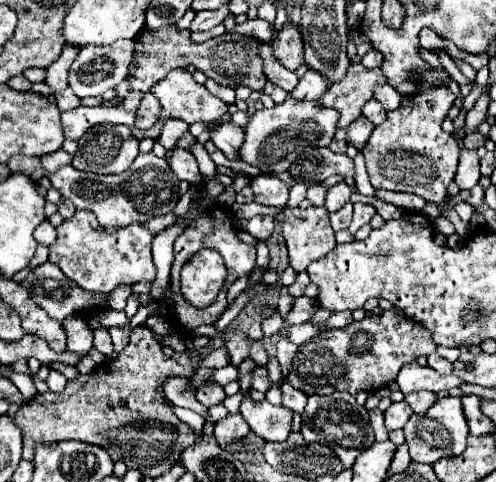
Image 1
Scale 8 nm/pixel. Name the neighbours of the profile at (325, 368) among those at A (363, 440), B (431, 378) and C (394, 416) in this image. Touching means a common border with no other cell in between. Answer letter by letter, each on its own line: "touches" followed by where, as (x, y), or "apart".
A: touches (333, 393)
B: touches (401, 367)
C: apart

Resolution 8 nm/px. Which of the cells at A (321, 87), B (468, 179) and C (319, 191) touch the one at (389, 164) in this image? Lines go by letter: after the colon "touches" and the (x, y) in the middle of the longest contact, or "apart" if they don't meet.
A: apart
B: touches (457, 164)
C: apart

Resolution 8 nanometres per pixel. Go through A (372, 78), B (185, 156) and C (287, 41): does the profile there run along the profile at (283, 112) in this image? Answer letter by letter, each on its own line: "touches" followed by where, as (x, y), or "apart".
A: touches (332, 109)
B: apart
C: apart

